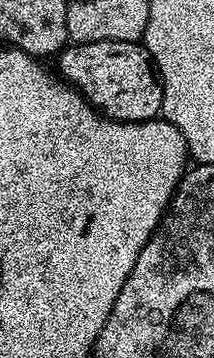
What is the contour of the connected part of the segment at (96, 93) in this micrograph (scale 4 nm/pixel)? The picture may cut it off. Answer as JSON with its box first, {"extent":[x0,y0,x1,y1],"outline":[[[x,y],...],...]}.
{"extent":[56,42,163,124],"outline":[[[91,42],[61,49],[56,71],[66,84],[72,84],[98,112],[110,120],[134,124],[161,116],[163,90],[153,59],[140,43]]]}

